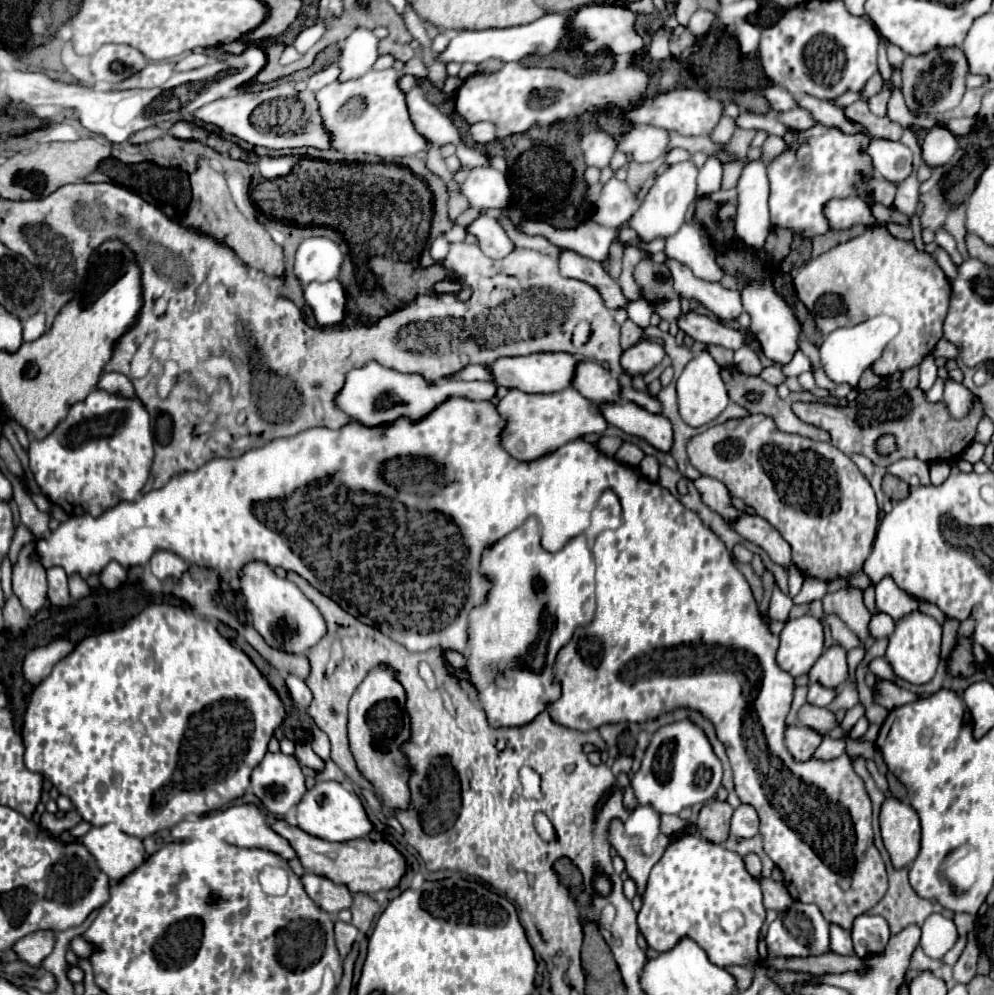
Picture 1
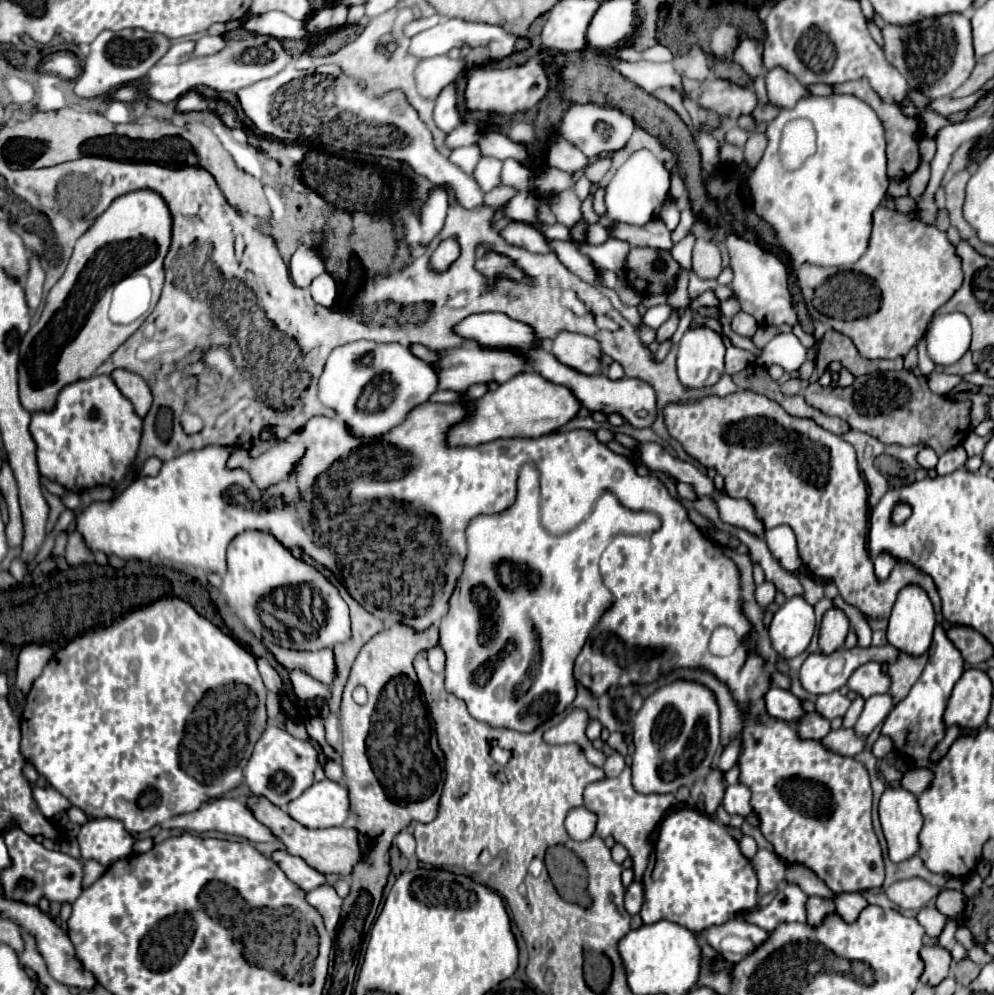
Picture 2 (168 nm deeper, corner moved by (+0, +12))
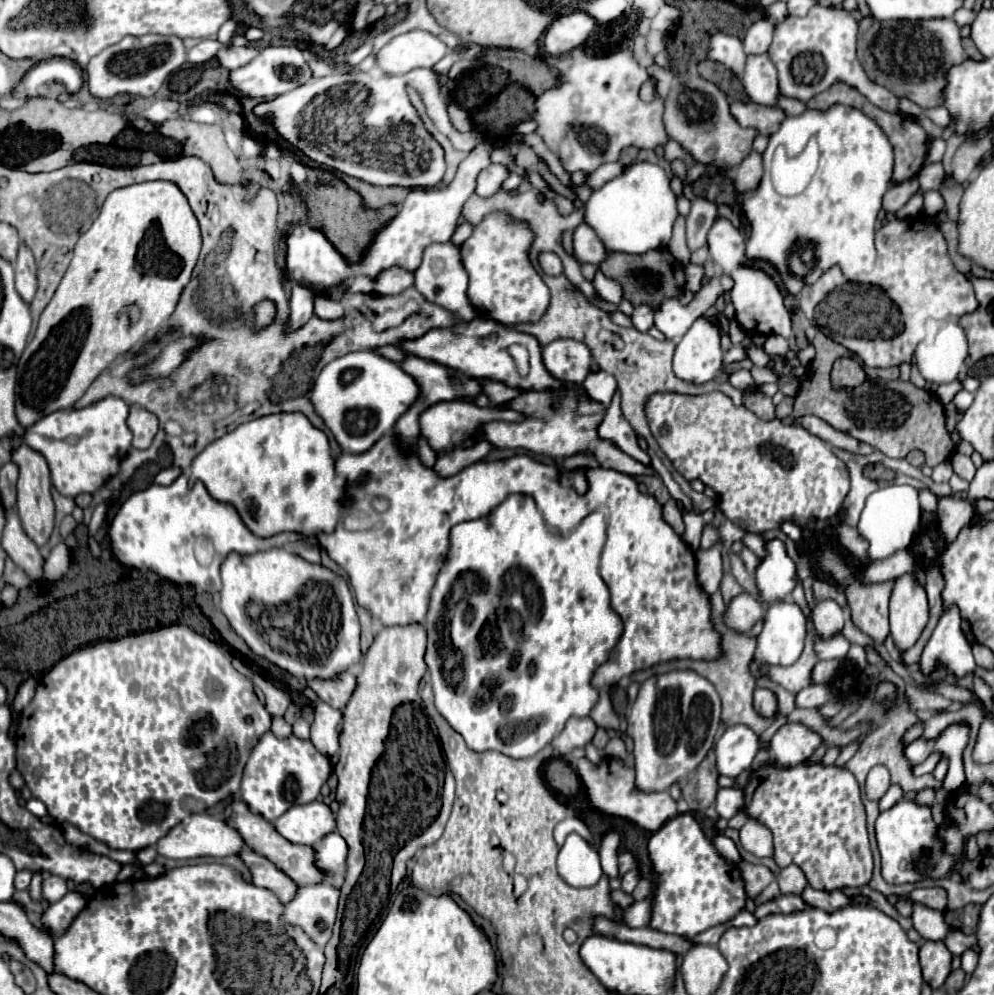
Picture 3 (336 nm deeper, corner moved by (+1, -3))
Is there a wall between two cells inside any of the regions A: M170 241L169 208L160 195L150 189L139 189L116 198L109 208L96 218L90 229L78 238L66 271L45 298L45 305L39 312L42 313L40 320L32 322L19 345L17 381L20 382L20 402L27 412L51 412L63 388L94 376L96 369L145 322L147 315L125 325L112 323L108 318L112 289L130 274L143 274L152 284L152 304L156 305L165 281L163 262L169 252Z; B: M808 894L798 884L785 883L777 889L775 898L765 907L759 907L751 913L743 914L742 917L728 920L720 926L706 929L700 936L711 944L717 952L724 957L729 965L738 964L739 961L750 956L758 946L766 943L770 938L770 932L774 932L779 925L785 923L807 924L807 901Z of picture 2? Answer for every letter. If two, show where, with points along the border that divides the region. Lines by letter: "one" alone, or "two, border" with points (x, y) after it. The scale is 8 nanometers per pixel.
A: one
B: two, border (741, 918), (755, 923), (768, 933)

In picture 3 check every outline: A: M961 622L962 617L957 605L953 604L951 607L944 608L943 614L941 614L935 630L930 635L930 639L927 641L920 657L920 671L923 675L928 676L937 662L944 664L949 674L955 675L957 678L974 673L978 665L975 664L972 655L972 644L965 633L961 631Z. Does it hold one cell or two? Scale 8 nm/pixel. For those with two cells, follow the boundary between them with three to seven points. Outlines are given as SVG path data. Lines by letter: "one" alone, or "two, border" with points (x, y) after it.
A: one

